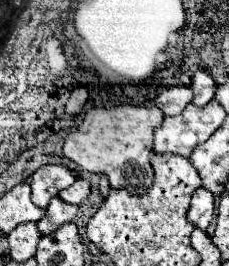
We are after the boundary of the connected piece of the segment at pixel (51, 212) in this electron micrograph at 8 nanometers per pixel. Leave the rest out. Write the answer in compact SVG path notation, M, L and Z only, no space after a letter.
M59 197L51 199L51 203L45 209L45 217L37 223L41 235L51 235L55 229L59 229L63 223L73 221L77 215L77 207L75 205L67 205L65 201L61 201Z

